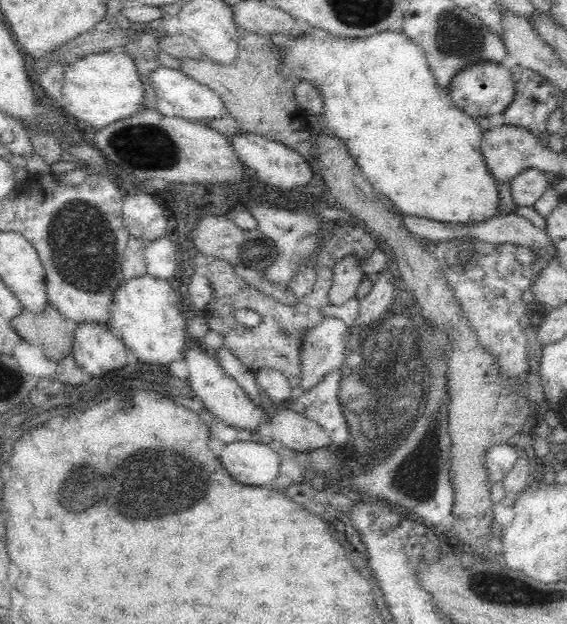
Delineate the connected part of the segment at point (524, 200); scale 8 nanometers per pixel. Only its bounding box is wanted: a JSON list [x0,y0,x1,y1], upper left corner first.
[511,169,549,206]

